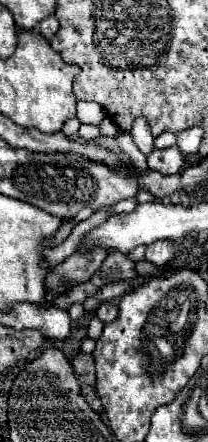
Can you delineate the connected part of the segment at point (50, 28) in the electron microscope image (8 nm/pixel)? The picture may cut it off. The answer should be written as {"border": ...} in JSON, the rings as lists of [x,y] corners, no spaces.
{"border":[[[47,16],[45,20],[41,20],[41,22],[37,24],[37,32],[39,32],[41,36],[45,36],[47,40],[53,38],[53,34],[57,32],[57,28],[59,28],[59,22],[57,22],[55,16]]]}

